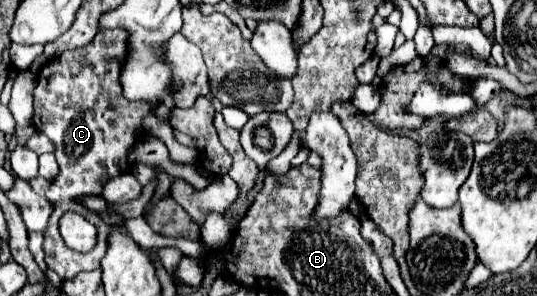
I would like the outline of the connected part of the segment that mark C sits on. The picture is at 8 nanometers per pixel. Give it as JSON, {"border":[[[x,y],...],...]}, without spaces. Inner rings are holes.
{"border":[[[108,29],[98,31],[88,47],[64,51],[62,55],[48,59],[46,65],[38,71],[36,85],[36,107],[34,107],[34,127],[44,133],[54,143],[54,155],[60,167],[58,177],[52,181],[46,191],[46,199],[52,203],[54,211],[44,229],[44,253],[48,269],[56,271],[62,279],[72,279],[80,271],[100,269],[100,261],[108,249],[108,235],[114,231],[114,225],[108,225],[100,215],[86,205],[82,205],[76,195],[100,195],[102,187],[114,175],[130,171],[128,153],[134,143],[144,135],[142,119],[152,111],[144,101],[124,99],[120,87],[120,69],[126,63],[128,55],[128,31]],[[66,211],[76,211],[84,215],[90,223],[98,227],[98,243],[90,253],[76,253],[68,249],[58,233],[58,219]]]}

